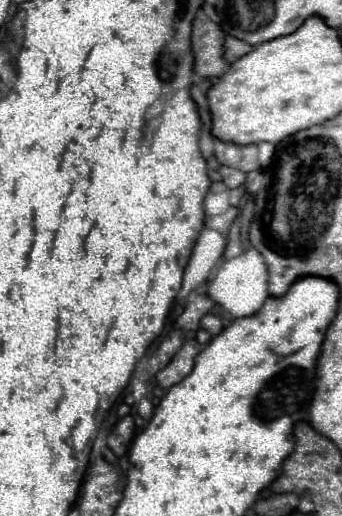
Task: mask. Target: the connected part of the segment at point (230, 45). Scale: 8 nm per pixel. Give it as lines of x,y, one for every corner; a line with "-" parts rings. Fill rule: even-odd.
226,37
224,39
224,59
226,63
234,63
236,59
240,59
242,55
246,55
252,47
240,39
234,39
234,37

